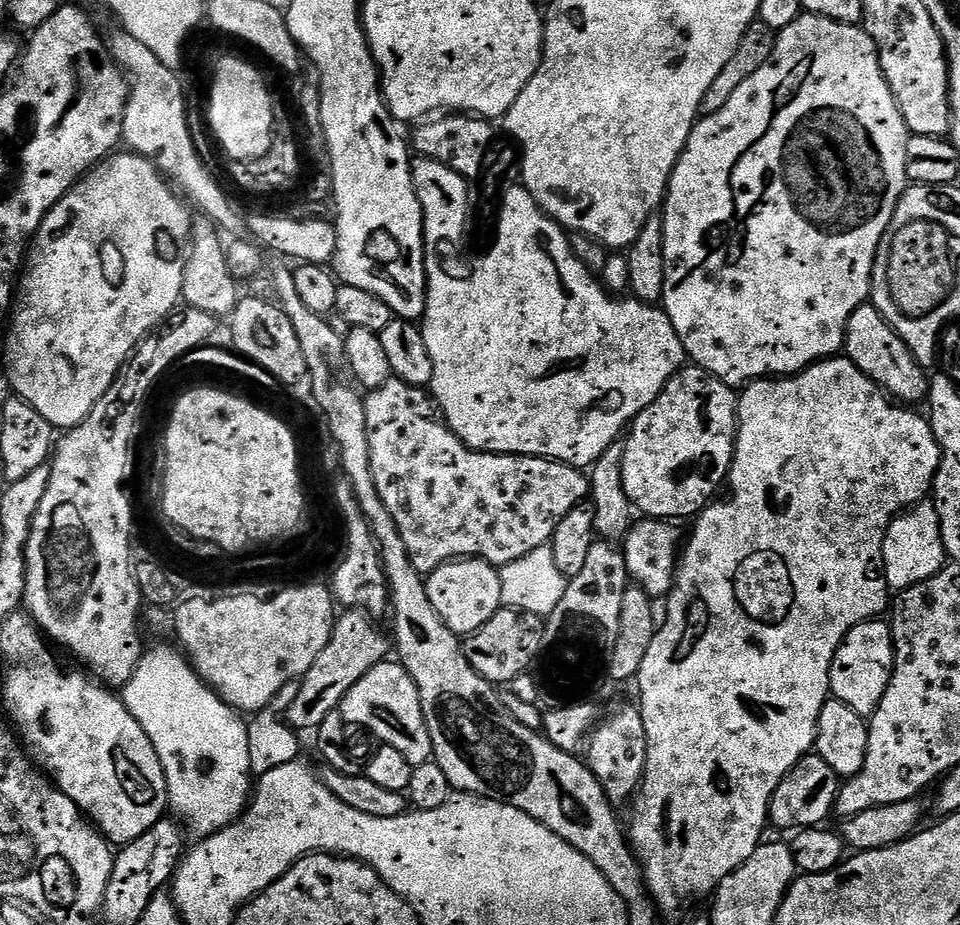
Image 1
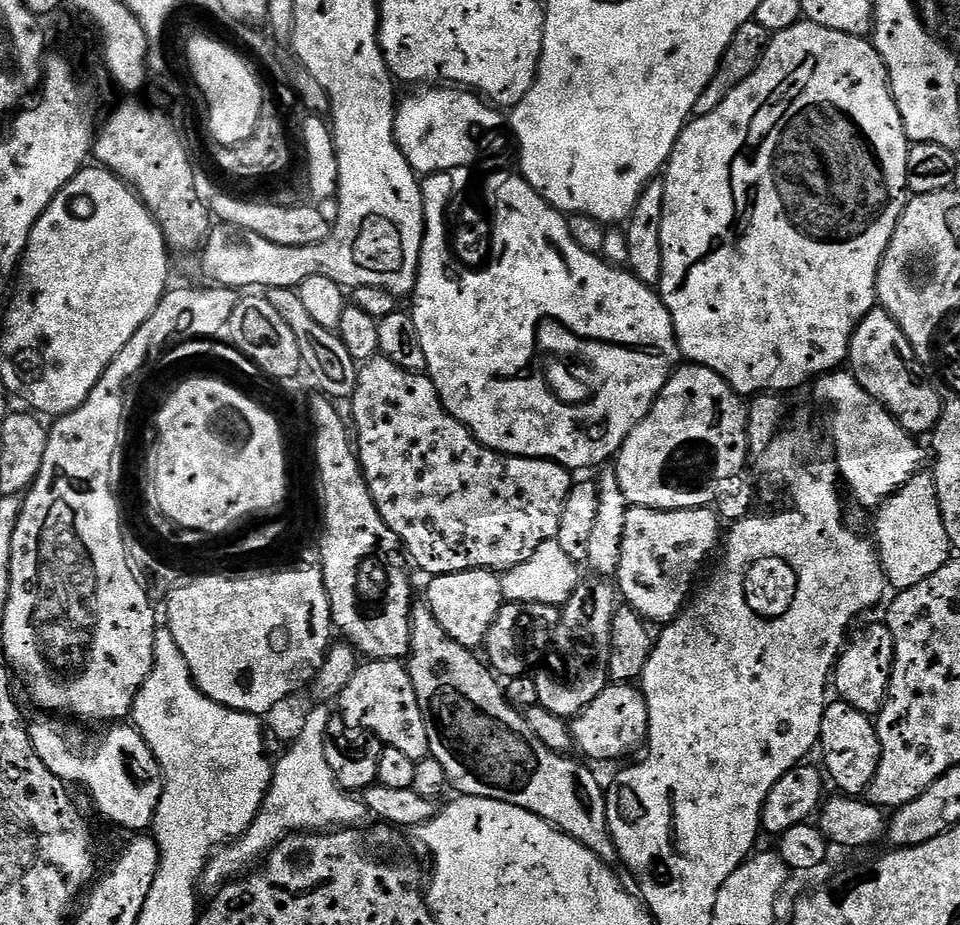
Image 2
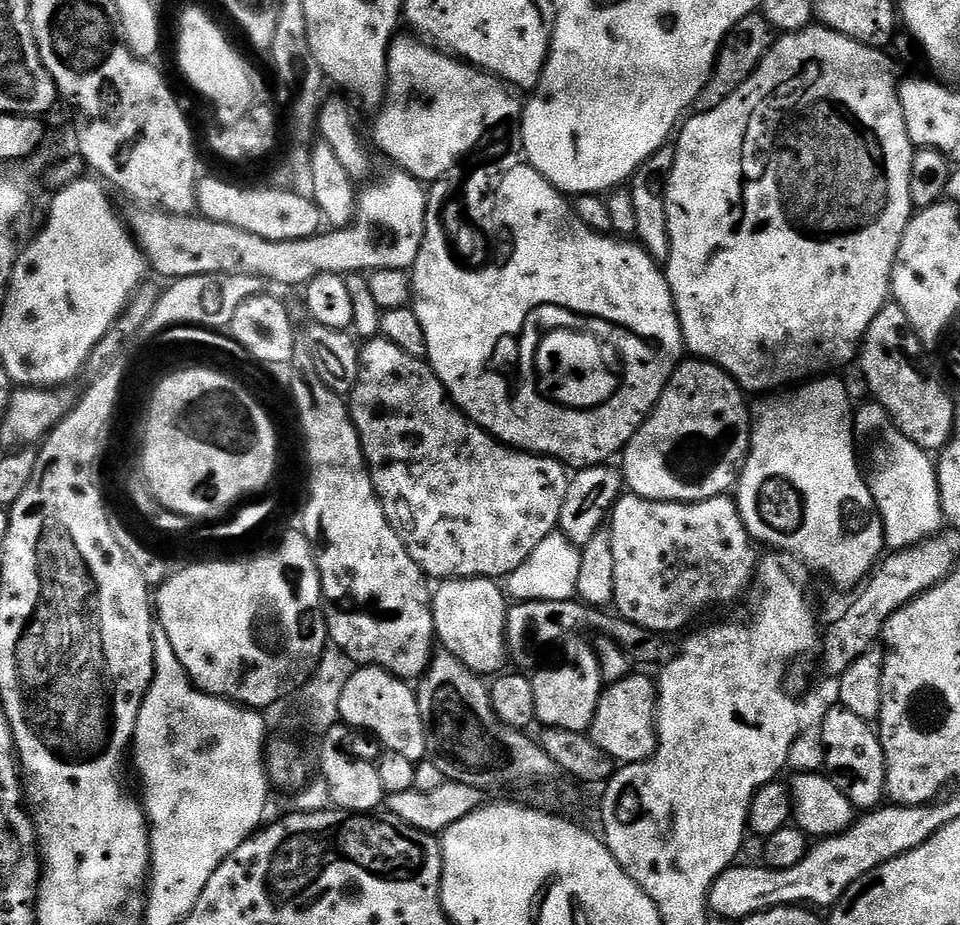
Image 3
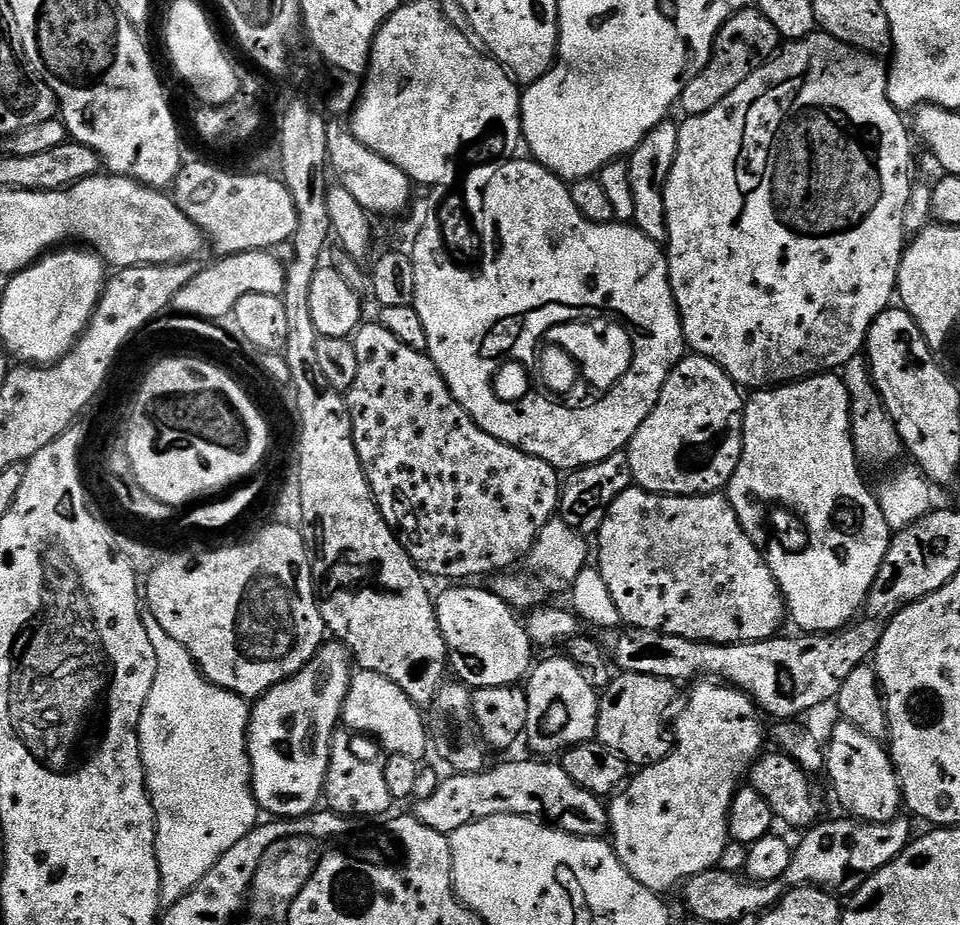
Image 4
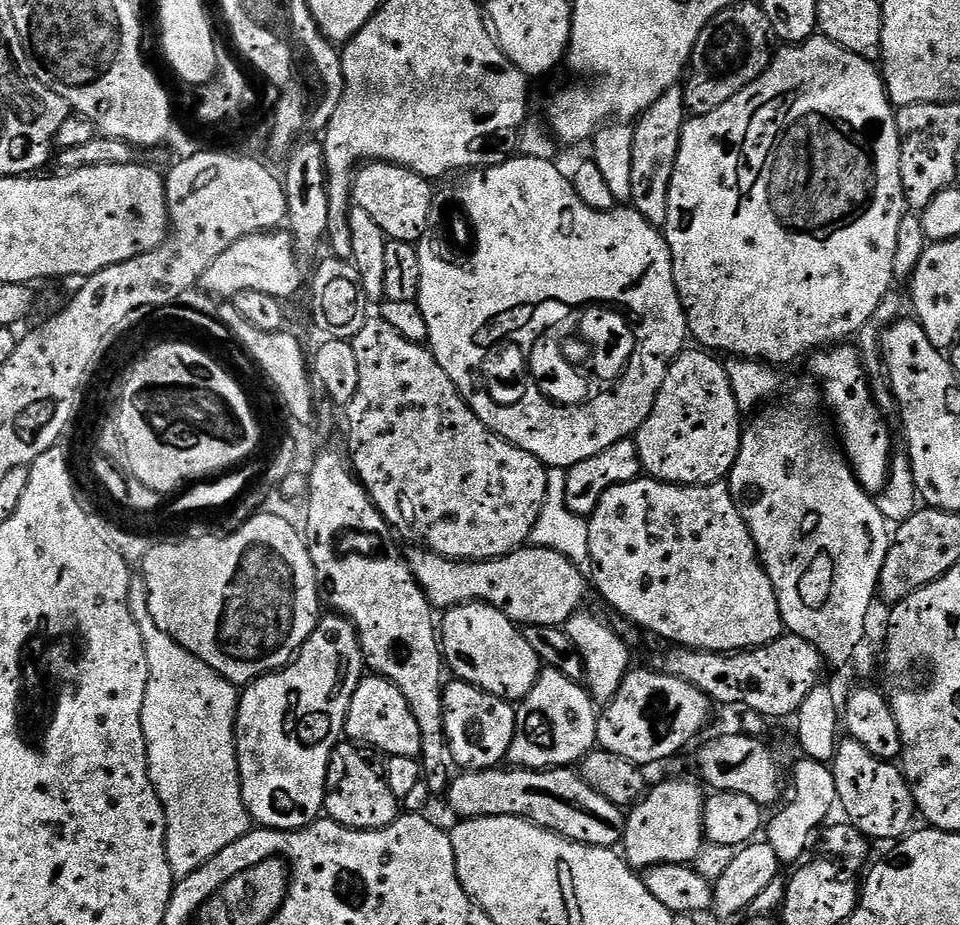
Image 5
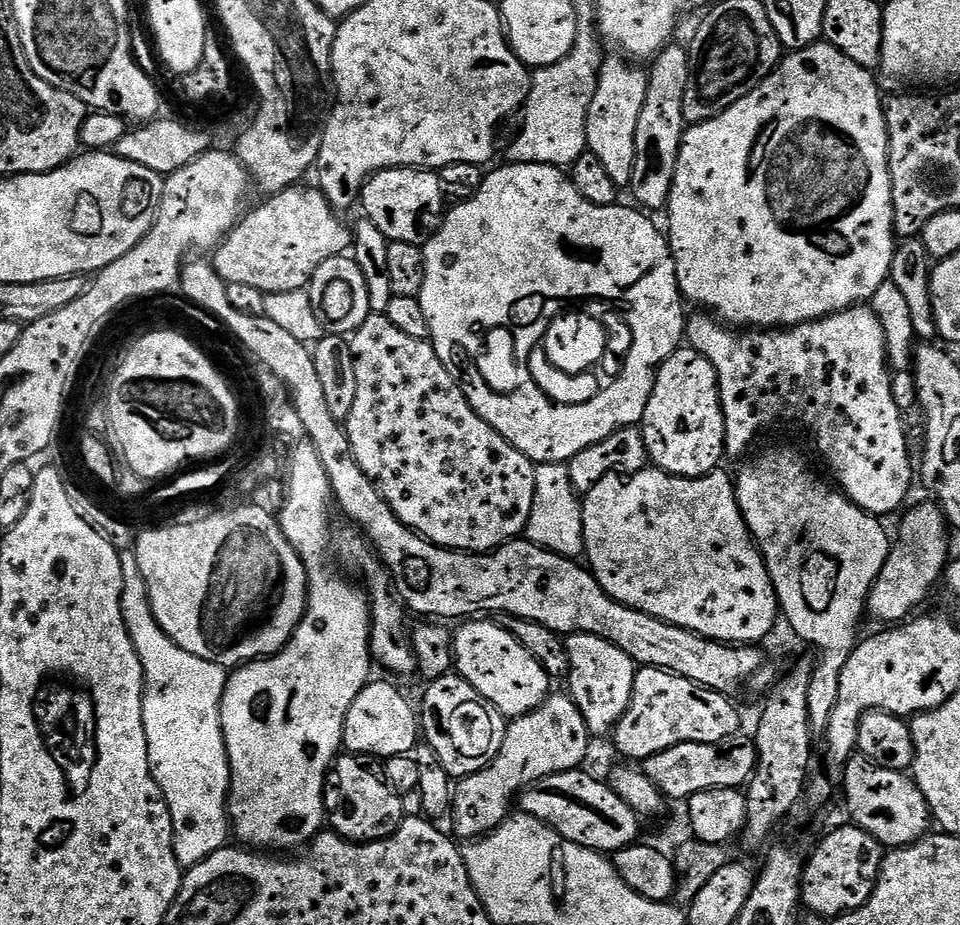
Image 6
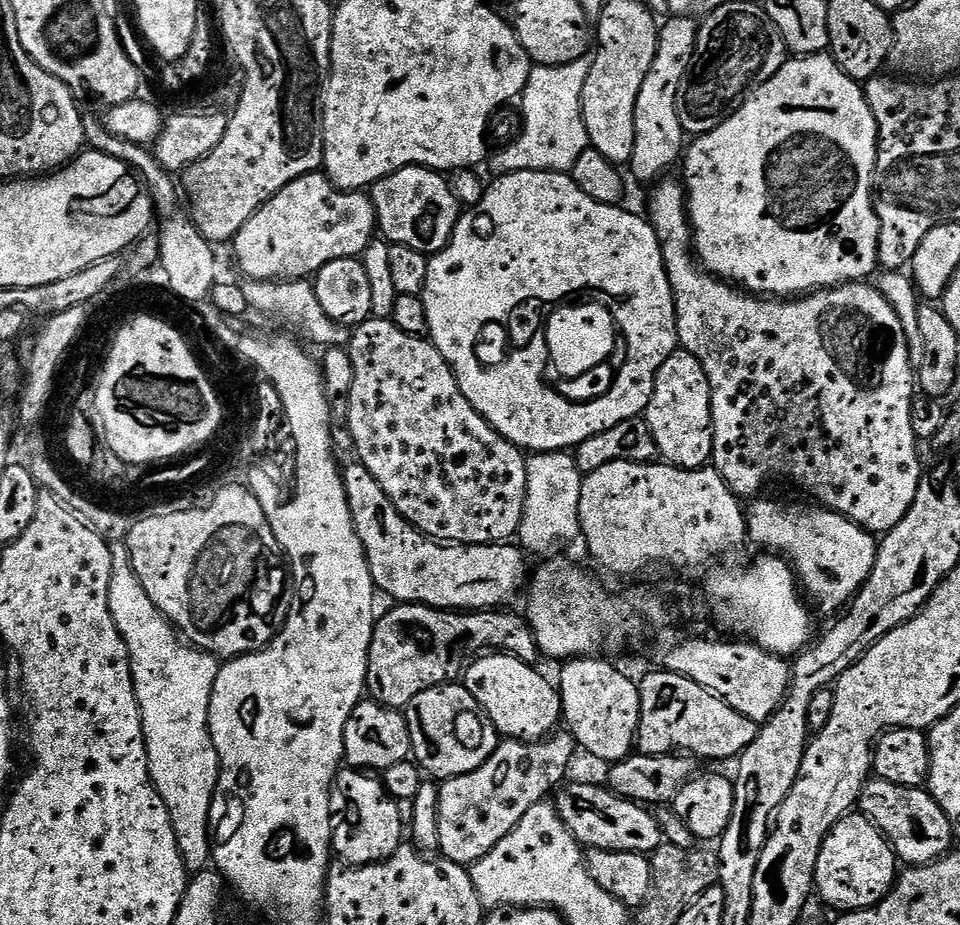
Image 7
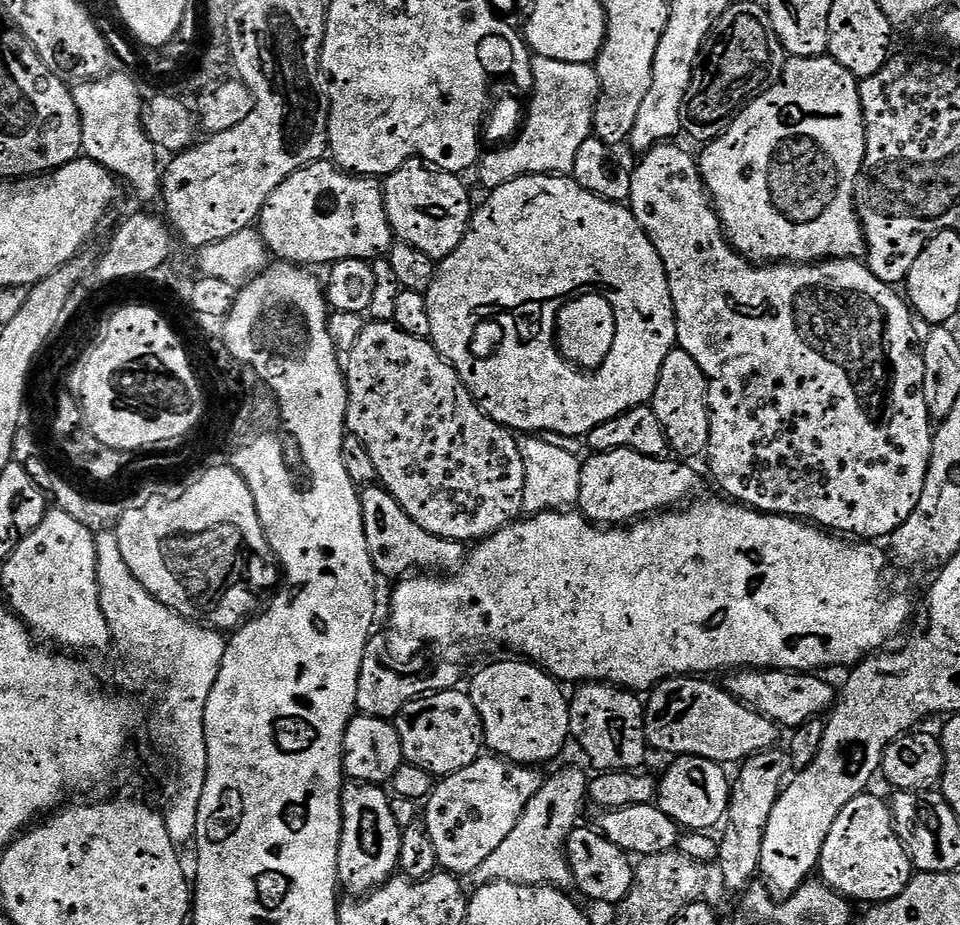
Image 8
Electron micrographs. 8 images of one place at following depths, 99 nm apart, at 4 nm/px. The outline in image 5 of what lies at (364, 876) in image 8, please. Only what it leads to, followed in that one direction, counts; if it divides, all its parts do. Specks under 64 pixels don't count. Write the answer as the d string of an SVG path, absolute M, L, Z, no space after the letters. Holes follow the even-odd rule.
M352 742L336 745L328 763L328 781L324 787L324 812L327 819L347 828L374 830L385 828L401 815L402 804L390 794L390 786L384 781L384 773L363 756L361 749Z

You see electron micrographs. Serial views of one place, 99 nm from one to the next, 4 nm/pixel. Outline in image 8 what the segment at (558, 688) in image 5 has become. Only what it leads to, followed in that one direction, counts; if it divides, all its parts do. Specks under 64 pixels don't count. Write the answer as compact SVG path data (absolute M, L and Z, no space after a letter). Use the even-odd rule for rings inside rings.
M481 754L470 766L443 777L433 787L422 820L438 850L438 862L443 871L475 874L478 866L506 842L510 830L518 826L527 810L530 798L538 794L542 776L536 772L539 771L535 767L515 764L503 756Z

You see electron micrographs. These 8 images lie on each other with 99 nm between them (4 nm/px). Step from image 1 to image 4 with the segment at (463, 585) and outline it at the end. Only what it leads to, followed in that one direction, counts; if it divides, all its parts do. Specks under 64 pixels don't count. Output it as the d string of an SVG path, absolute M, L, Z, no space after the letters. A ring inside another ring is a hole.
M472 586L445 587L448 589L434 600L438 626L448 647L448 662L451 671L456 671L455 679L472 690L519 685L534 664L534 646L525 634L523 623L495 591L468 587Z

